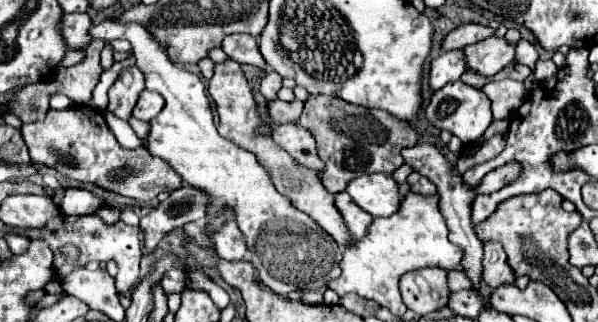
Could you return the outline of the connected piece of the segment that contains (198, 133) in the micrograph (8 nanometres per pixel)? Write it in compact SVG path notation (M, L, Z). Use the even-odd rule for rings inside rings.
M111 17L99 25L93 25L91 37L103 41L127 39L133 45L137 67L145 75L147 89L165 99L161 113L149 121L145 149L153 157L169 161L169 167L173 167L185 183L207 191L213 201L223 201L235 209L237 225L245 233L249 259L259 271L261 281L279 295L305 289L325 291L327 283L341 273L341 245L337 245L329 233L325 233L309 215L295 209L291 201L275 189L269 173L259 165L251 151L241 149L217 133L201 79L173 65L165 53L165 45L161 45L161 41L153 41L153 37L149 37L141 25L121 23L117 17Z

